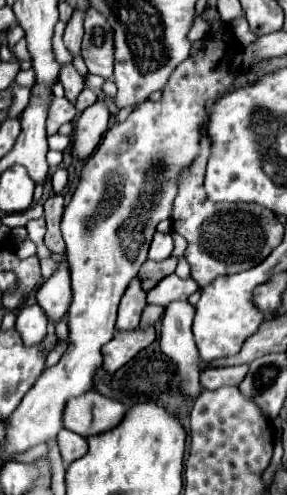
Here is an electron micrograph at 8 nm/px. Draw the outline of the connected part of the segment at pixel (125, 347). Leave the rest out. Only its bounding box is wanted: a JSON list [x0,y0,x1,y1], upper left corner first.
[103,328,155,374]

